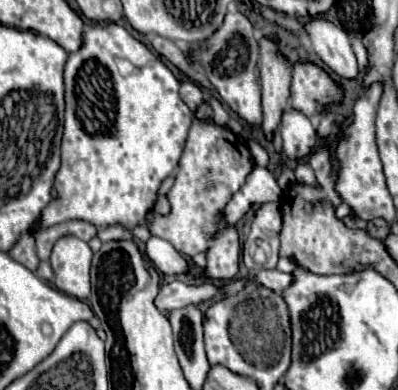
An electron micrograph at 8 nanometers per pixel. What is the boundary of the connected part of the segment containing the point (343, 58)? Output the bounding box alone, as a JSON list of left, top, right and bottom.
[303,17,359,79]

